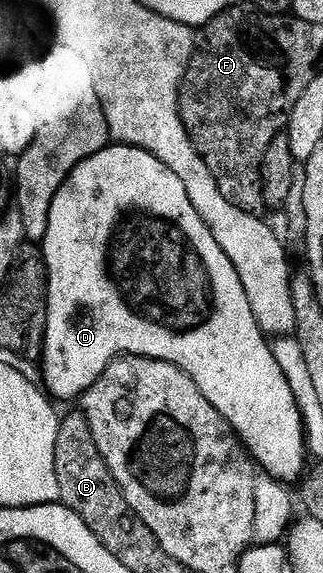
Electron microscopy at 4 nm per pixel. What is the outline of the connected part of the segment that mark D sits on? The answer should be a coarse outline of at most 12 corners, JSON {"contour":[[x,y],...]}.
{"contour":[[110,144],[51,203],[45,385],[179,367],[262,470],[291,383],[179,175]]}

